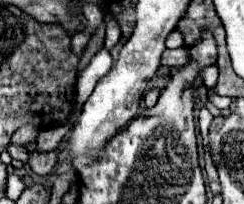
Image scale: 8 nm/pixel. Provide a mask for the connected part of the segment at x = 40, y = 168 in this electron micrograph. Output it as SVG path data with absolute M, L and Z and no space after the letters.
M37 141L29 143L27 145L27 151L29 151L29 167L33 169L33 173L37 173L37 175L49 175L51 169L55 167L55 163L57 163L59 149L61 147L57 147L55 151L49 151L49 153L39 153L37 151Z

